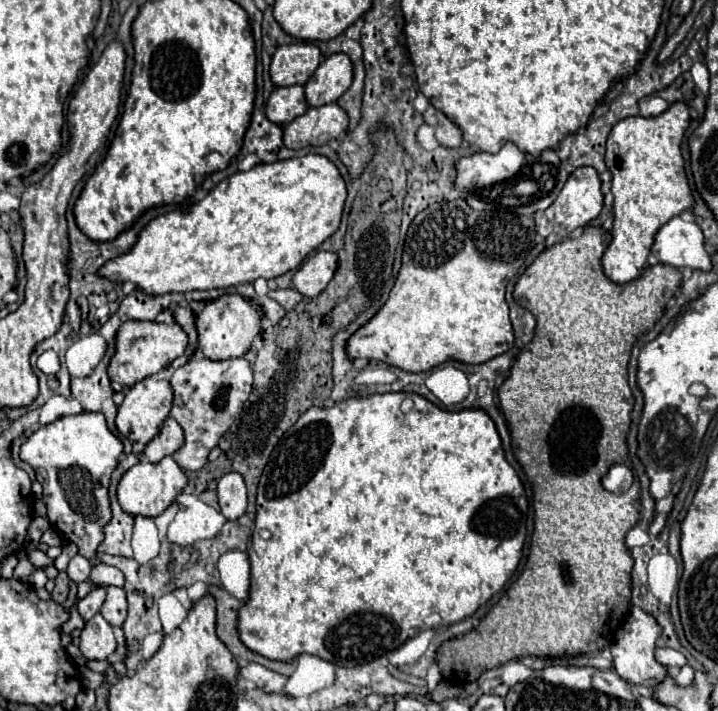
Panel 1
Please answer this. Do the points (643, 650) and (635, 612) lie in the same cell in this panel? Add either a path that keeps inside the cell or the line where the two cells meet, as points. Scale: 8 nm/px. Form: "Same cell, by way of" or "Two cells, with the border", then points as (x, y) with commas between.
Same cell, by way of (646, 623)

